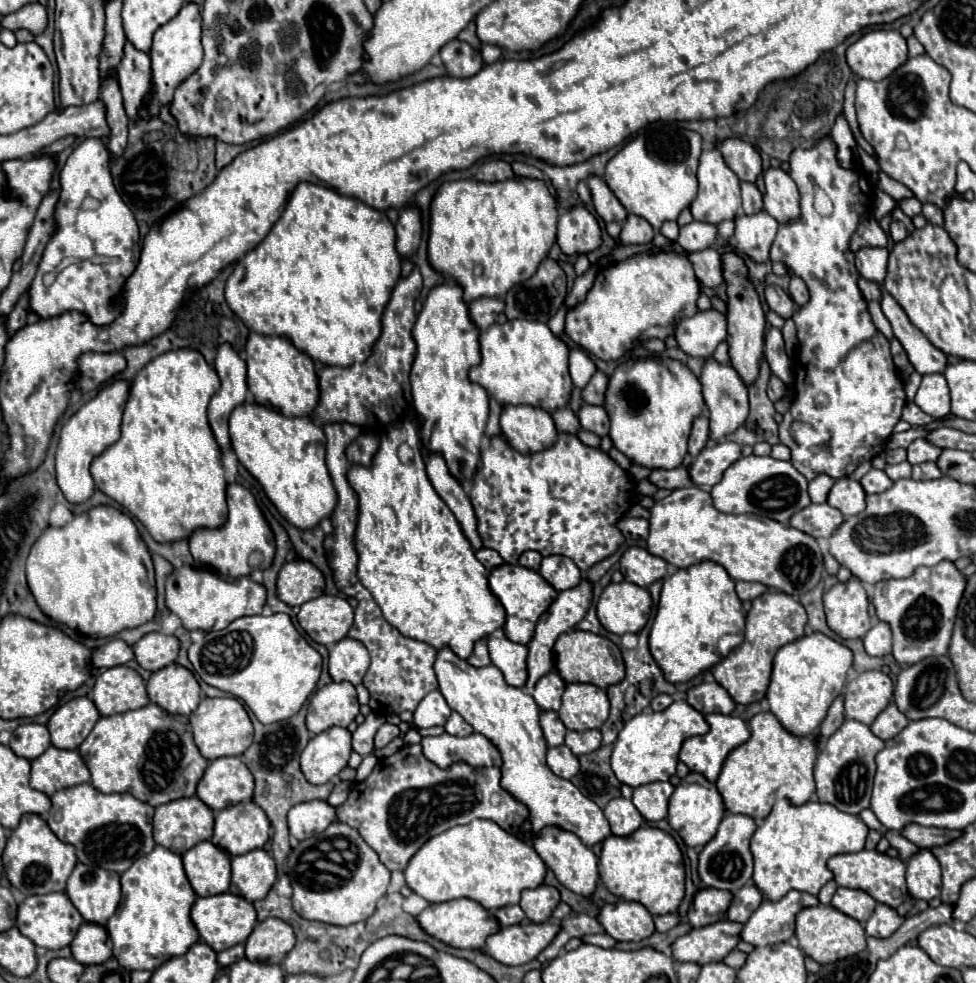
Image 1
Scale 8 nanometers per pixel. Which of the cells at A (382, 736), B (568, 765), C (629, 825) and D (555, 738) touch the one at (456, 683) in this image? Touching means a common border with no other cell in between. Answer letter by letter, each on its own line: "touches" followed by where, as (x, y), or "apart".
A: apart
B: touches (551, 770)
C: touches (607, 821)
D: touches (541, 730)

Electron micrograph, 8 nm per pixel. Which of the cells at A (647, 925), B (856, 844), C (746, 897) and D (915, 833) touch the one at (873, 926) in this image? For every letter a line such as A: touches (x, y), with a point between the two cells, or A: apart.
A: apart
B: apart
C: apart
D: apart

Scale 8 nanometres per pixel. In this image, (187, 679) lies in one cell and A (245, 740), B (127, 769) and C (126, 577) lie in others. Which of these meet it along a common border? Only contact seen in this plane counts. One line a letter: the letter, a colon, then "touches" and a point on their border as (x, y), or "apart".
A: touches (196, 707)
B: touches (168, 711)
C: apart

